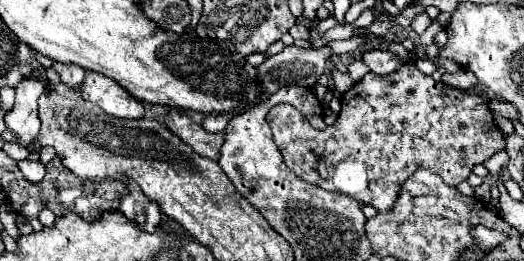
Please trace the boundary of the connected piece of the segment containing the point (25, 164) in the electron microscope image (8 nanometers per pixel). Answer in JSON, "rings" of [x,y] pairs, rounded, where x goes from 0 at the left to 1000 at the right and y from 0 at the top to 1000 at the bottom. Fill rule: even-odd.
{"rings":[[[48,609],[48,617],[36,617],[32,632],[36,632],[36,655],[44,663],[44,678],[59,701],[74,701],[86,670],[86,632],[74,617],[52,617]]]}

